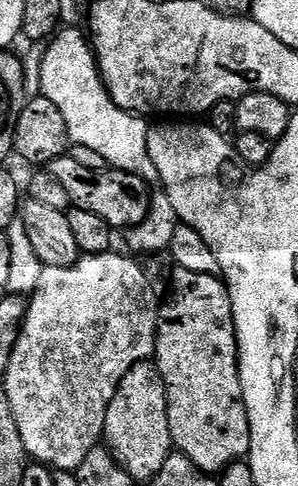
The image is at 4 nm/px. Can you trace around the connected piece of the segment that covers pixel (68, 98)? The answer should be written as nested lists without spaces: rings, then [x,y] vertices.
[[[77,28],[58,29],[52,41],[44,47],[41,94],[62,112],[66,134],[73,146],[92,148],[107,160],[110,168],[139,176],[146,184],[156,183],[157,169],[151,164],[145,147],[150,123],[145,123],[148,121],[144,117],[127,113],[111,100],[97,68],[90,39],[82,34]]]

